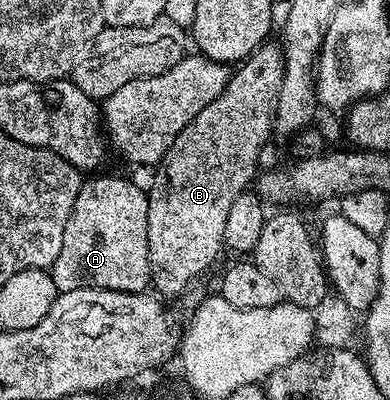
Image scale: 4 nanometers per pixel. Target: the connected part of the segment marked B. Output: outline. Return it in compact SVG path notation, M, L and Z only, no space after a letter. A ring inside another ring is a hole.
M267 40L243 58L231 73L224 92L196 116L176 136L172 148L162 157L153 171L154 183L148 186L148 260L150 280L159 295L182 294L197 274L202 274L224 250L224 226L229 209L236 198L248 190L259 173L258 157L262 145L276 130L276 115L280 100L280 84L284 84L284 56L277 41Z

